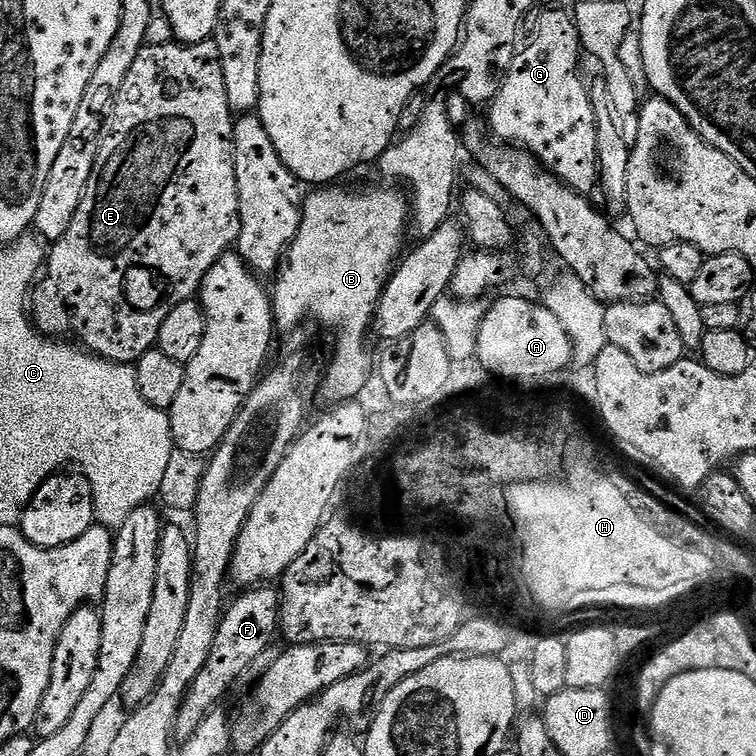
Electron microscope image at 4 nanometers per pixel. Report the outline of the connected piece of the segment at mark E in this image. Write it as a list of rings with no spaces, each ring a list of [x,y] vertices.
[[[215,39],[203,40],[197,44],[145,44],[138,58],[134,58],[134,66],[130,66],[130,74],[126,74],[122,90],[118,90],[118,102],[114,102],[114,114],[108,126],[108,135],[98,150],[98,158],[90,174],[86,194],[82,194],[82,206],[78,206],[78,214],[74,214],[70,230],[66,230],[66,234],[62,234],[62,238],[58,238],[51,245],[42,275],[30,293],[30,319],[41,336],[71,338],[85,352],[91,352],[92,355],[112,364],[135,365],[136,361],[142,358],[142,354],[156,347],[158,330],[162,330],[162,322],[166,322],[170,310],[174,310],[174,306],[182,302],[193,299],[199,293],[200,283],[206,278],[210,266],[214,266],[218,258],[229,255],[231,248],[228,247],[231,244],[233,247],[240,239],[238,178],[232,153],[233,123],[234,113],[226,98],[226,78],[222,78],[222,62]]]

